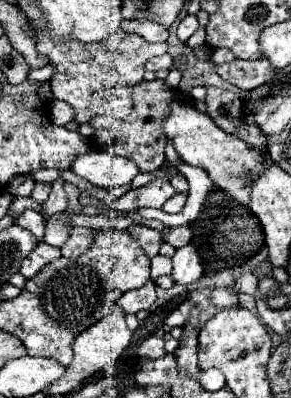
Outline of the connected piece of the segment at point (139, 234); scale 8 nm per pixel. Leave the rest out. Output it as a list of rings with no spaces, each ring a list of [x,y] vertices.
[[[133,225],[133,227],[125,229],[125,231],[127,231],[135,241],[141,243],[143,251],[145,251],[149,257],[155,257],[155,255],[159,253],[159,247],[161,247],[161,243],[163,243],[163,237],[161,237],[159,231],[147,229],[147,227],[143,227],[143,225]]]

